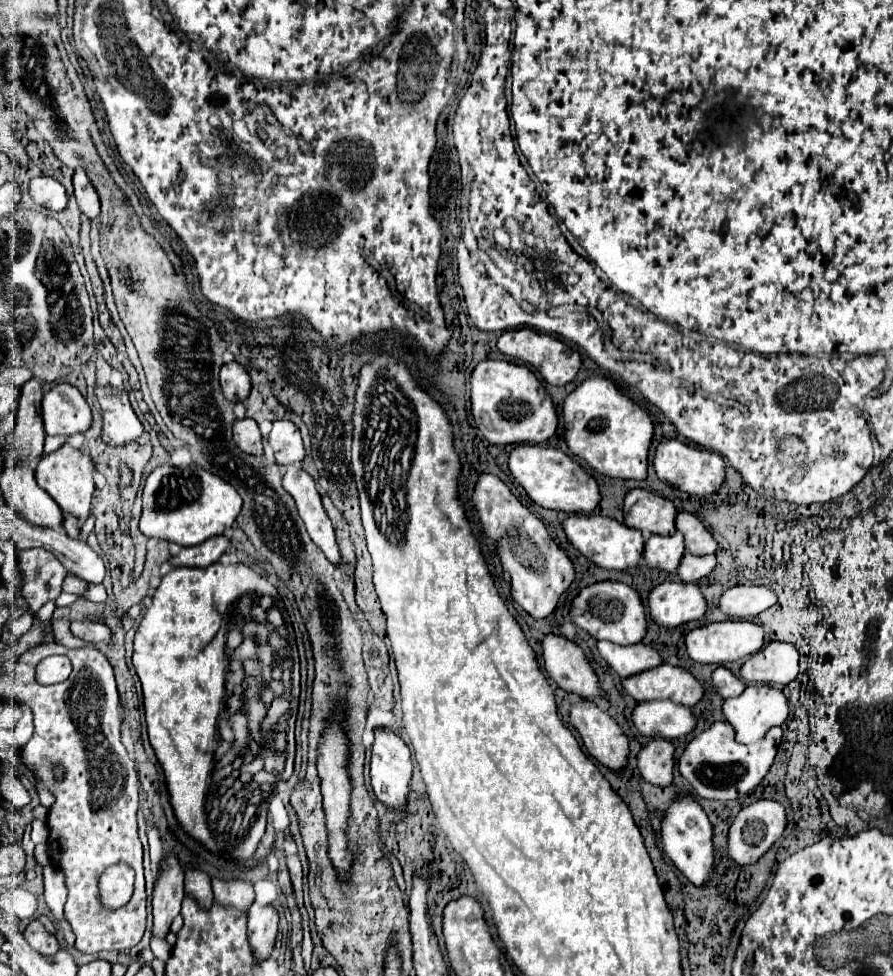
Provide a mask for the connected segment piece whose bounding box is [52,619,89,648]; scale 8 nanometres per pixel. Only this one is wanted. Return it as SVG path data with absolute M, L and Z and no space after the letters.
M66 619L52 620L55 641L67 648L80 648L87 646L89 643L78 637L75 637L71 633L69 626L70 622Z

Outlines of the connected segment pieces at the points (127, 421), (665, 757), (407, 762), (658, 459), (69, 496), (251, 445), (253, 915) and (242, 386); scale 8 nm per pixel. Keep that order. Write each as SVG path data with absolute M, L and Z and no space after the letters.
M97 386L97 402L103 414L103 442L111 446L125 446L143 434L143 426L135 416L125 388Z
M653 740L637 756L637 768L645 782L655 786L671 786L675 766L675 746L669 740Z
M375 728L375 742L371 748L371 786L377 800L395 810L405 808L409 780L411 780L411 752L407 744L395 732Z
M669 440L665 444L659 444L653 466L655 466L659 480L669 482L671 486L675 486L687 494L711 496L711 494L717 494L725 482L725 460L719 454L709 452L709 450L691 448L679 440Z
M65 444L59 450L43 456L39 460L39 464L35 468L35 480L57 502L57 506L63 512L87 520L89 508L91 508L91 496L95 492L93 472L95 472L95 464L93 464L91 456L85 456L79 450L75 450L73 446Z
M243 418L243 420L237 420L233 424L233 442L247 454L253 454L253 456L263 454L259 426L251 418Z
M253 902L247 914L249 914L249 942L257 958L267 958L273 950L277 936L277 922L279 922L277 910L271 904L259 906L257 902Z
M235 360L229 364L223 364L219 372L219 382L221 382L223 396L229 402L243 402L251 392L251 378L247 370Z

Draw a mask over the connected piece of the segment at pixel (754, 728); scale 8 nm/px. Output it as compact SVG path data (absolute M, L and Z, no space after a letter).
M747 686L747 690L741 696L727 698L723 702L723 716L727 722L735 728L737 742L751 744L765 736L765 732L773 726L781 726L789 716L789 702L783 696L783 692L771 688L771 686Z

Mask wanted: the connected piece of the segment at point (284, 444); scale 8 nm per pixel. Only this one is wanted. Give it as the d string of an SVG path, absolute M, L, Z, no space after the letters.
M289 420L273 422L273 430L269 434L269 444L275 452L277 464L293 464L301 462L305 456L303 440L299 428Z

